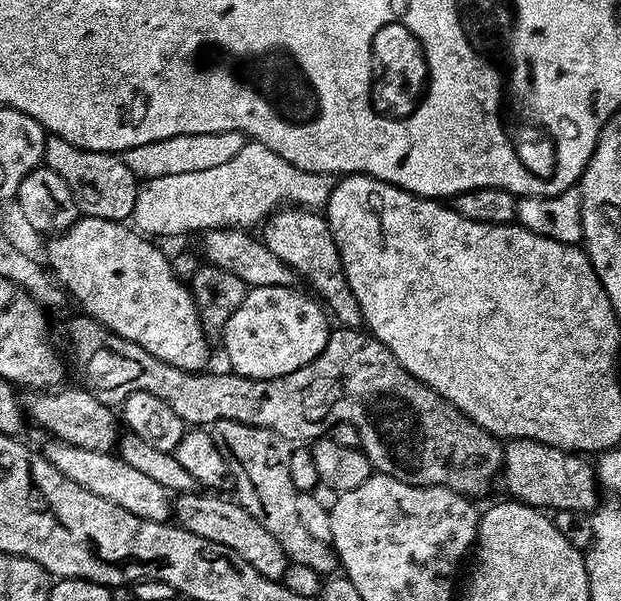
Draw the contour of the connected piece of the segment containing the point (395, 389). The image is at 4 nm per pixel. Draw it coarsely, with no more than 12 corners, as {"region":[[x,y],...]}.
{"region":[[85,313],[69,362],[96,401],[160,397],[313,441],[356,425],[377,474],[467,497],[503,444],[362,329],[249,379],[176,369]]}

